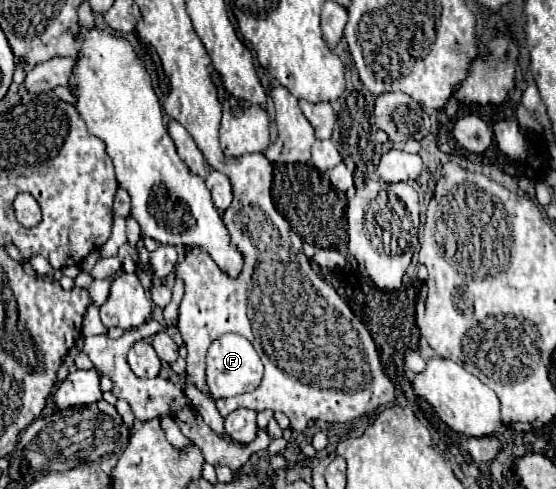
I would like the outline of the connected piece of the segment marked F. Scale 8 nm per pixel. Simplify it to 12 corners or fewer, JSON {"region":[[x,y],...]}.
{"region":[[240,334],[216,338],[206,356],[208,398],[252,392],[262,360]]}

